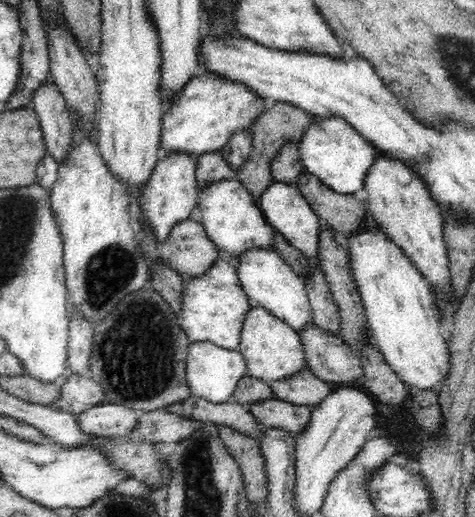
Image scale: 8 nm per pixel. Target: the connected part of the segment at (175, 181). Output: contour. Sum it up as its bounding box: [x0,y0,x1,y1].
[140,153,200,245]

